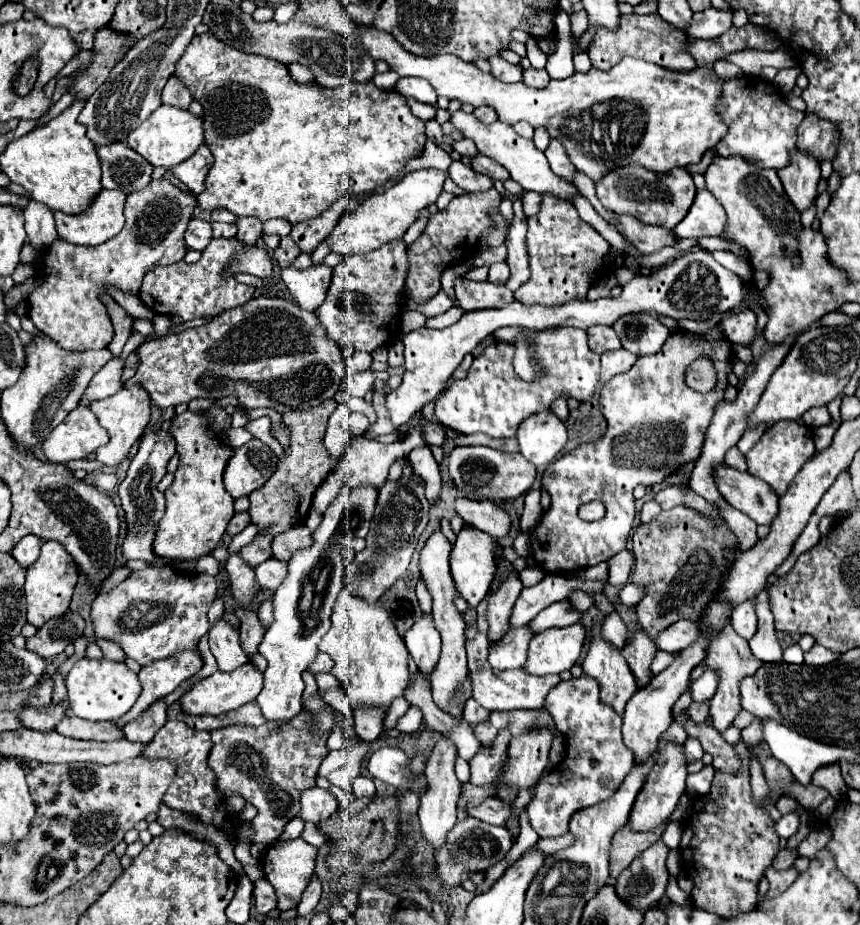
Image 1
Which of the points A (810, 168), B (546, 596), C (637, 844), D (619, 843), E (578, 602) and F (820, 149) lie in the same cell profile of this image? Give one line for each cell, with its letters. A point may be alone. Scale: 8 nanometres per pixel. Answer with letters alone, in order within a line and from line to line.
A
B
C D
E
F

